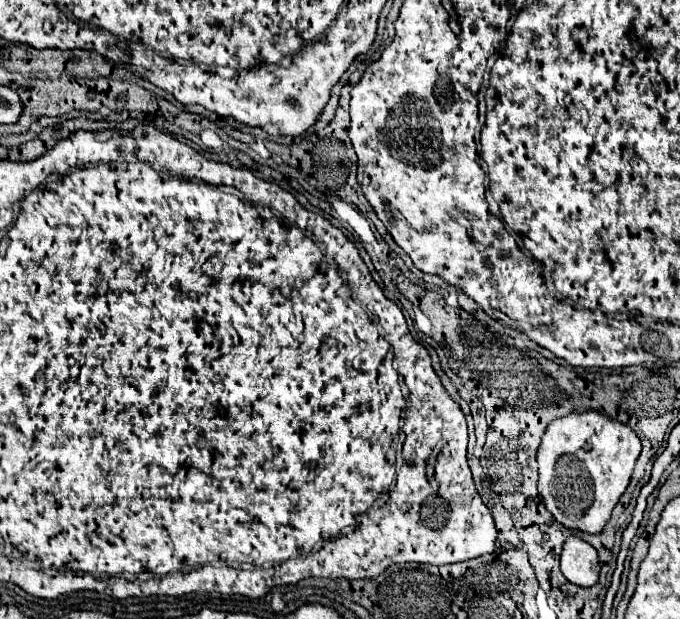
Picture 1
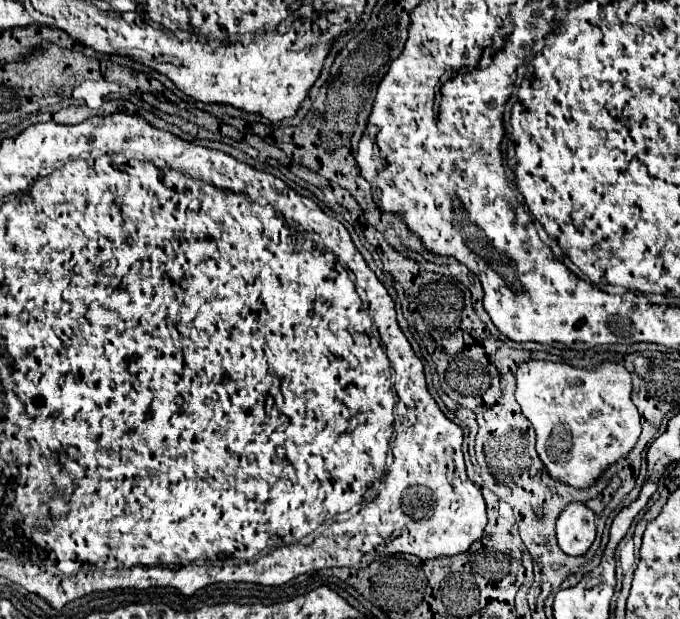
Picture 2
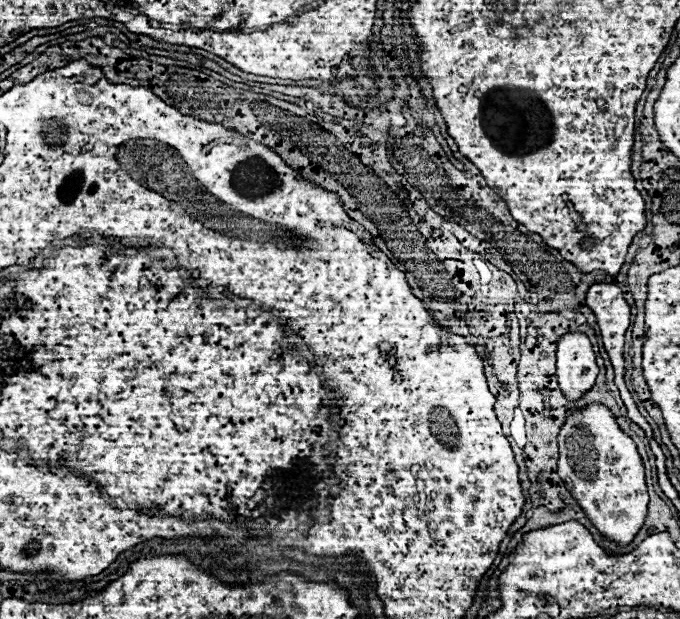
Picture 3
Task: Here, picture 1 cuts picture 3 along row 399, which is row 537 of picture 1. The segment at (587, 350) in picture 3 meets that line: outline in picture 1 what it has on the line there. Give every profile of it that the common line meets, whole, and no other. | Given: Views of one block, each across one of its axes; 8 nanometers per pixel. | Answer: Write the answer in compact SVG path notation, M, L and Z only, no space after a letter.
M570 536L564 542L564 550L560 556L562 574L578 586L592 586L598 582L600 562L598 552L592 544L578 536Z

